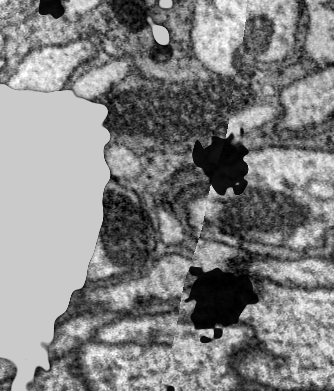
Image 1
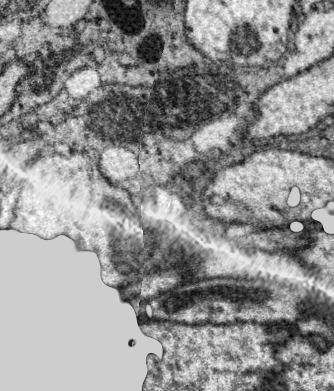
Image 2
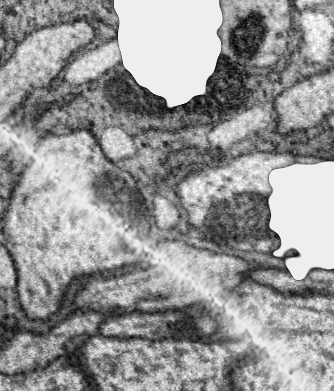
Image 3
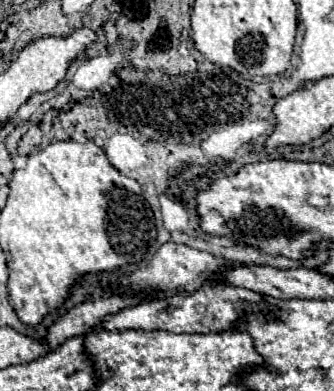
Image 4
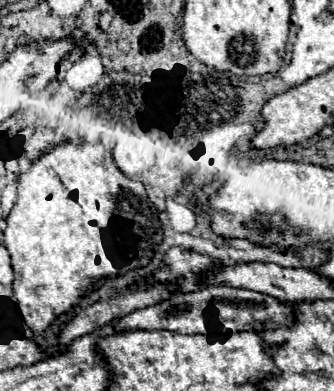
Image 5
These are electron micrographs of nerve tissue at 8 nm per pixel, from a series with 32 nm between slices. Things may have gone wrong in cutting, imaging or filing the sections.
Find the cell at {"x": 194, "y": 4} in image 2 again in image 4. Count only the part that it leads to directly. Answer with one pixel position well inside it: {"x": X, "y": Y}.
{"x": 245, "y": 18}

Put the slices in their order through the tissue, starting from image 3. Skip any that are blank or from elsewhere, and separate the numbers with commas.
3, 1, 4, 5, 2

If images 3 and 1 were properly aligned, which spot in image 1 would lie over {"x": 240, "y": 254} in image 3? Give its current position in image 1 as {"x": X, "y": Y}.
{"x": 249, "y": 247}

